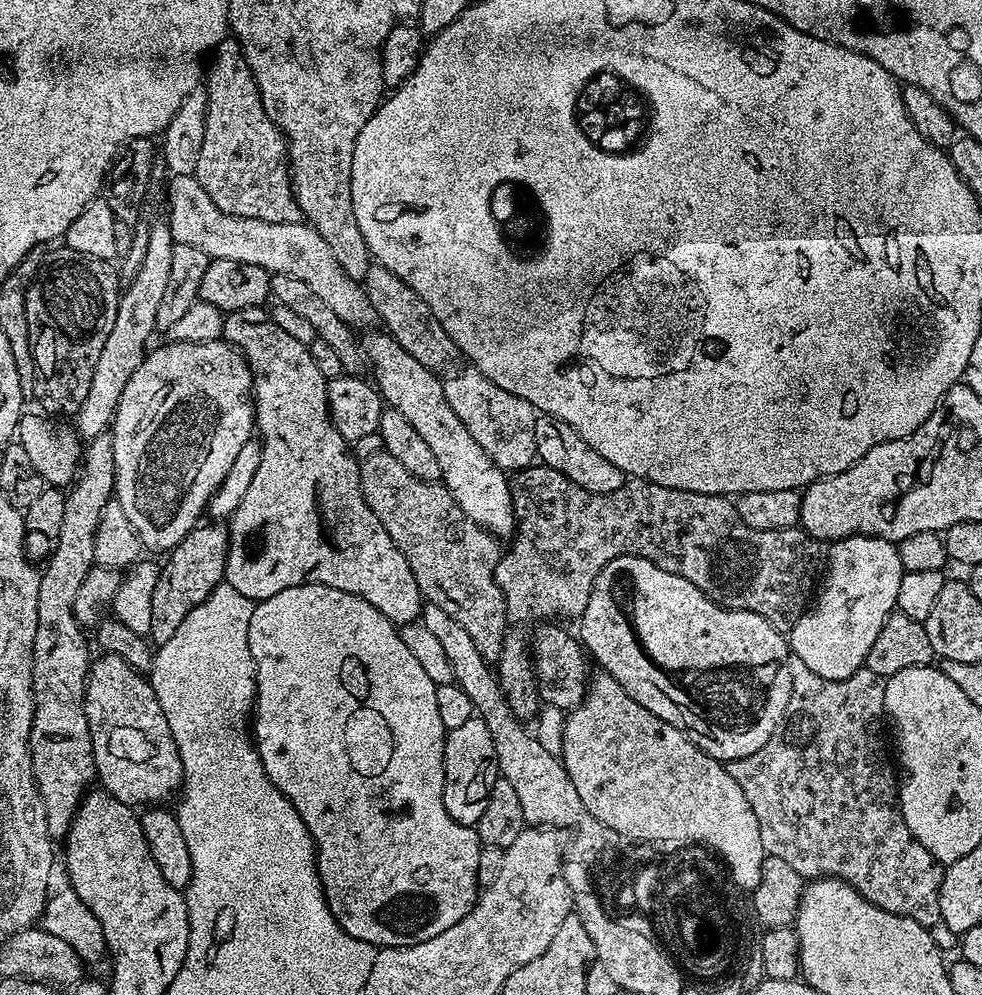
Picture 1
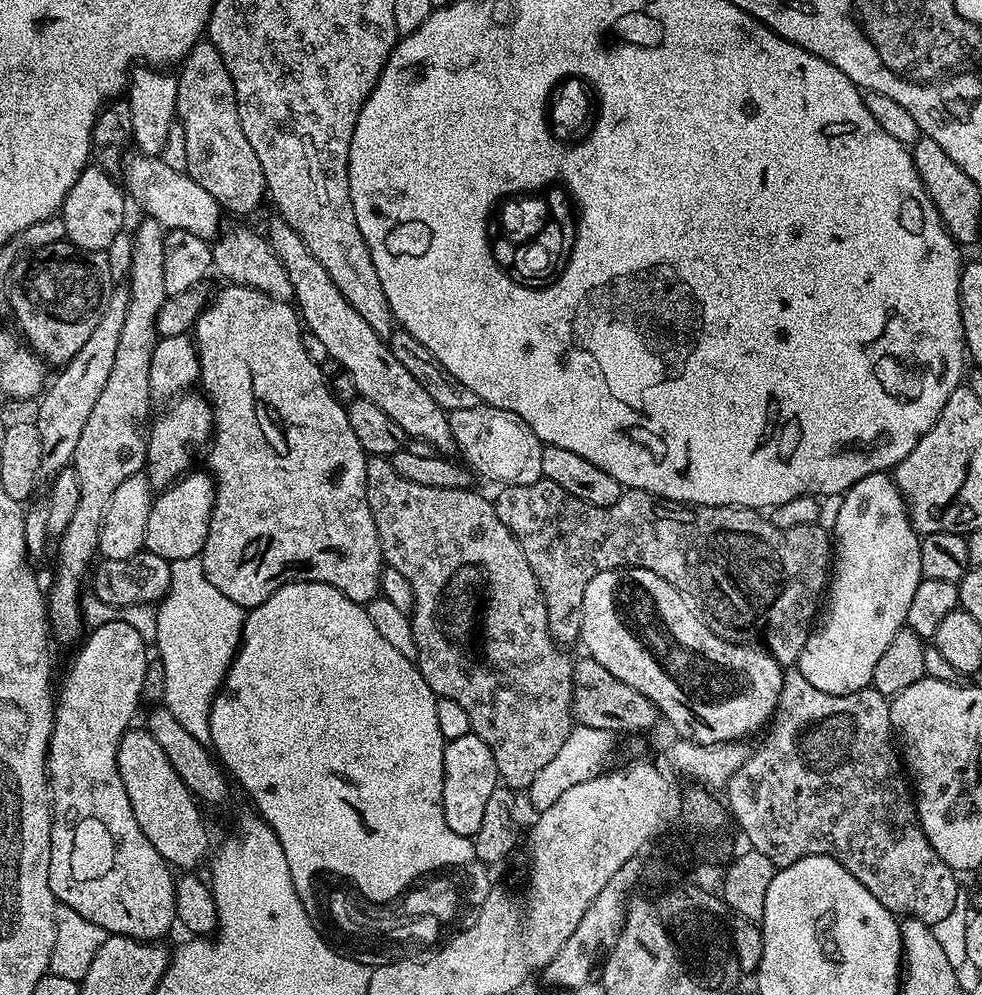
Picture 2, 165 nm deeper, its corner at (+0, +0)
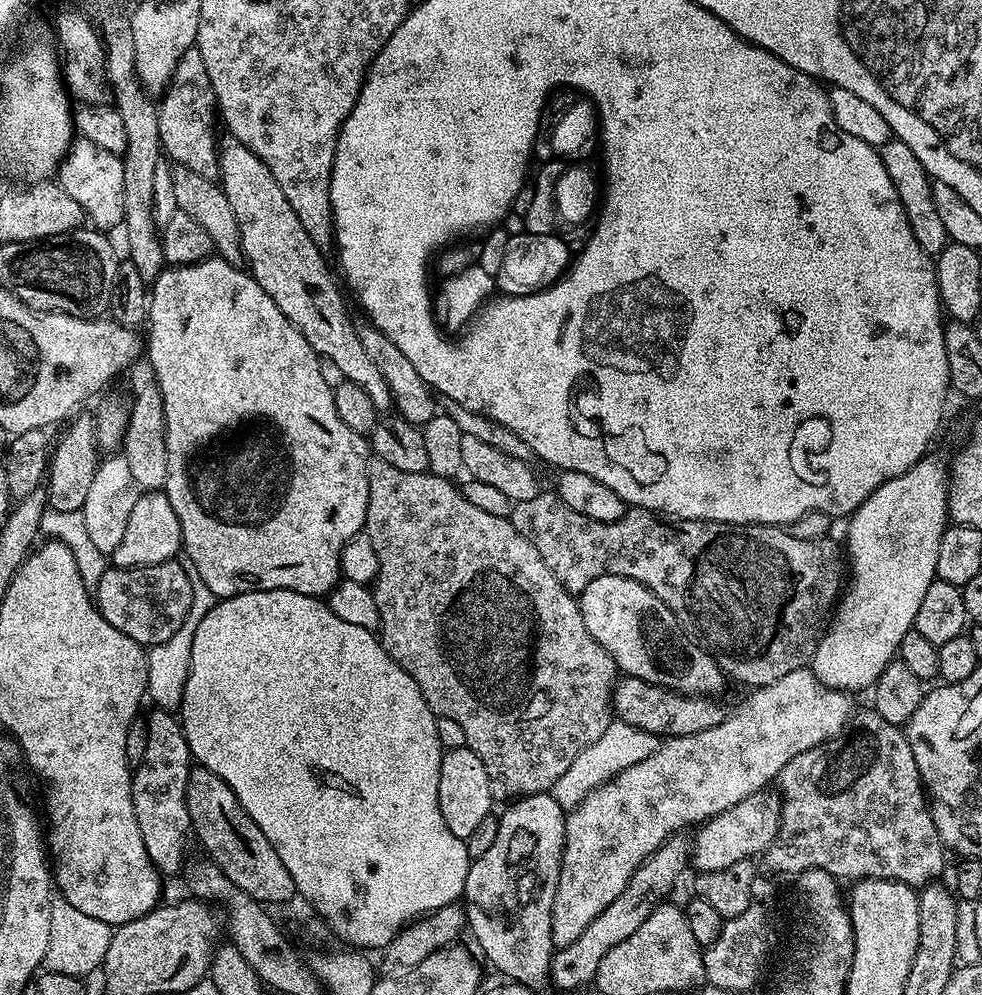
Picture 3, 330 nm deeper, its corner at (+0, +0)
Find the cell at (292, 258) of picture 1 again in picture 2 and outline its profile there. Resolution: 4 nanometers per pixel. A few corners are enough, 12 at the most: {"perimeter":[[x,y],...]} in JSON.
{"perimeter":[[164,158],[125,159],[122,184],[167,231],[215,241],[222,209]]}

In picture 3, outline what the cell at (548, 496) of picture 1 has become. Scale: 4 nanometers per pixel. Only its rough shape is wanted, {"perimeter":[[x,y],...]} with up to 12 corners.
{"perimeter":[[552,490],[510,519],[565,590],[634,574],[725,677],[811,665],[841,545],[618,522]]}

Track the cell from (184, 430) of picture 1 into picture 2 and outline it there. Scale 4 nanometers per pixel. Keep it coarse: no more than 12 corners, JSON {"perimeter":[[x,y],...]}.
{"perimeter":[[184,394],[147,429],[146,475],[163,490],[207,445],[214,408]]}

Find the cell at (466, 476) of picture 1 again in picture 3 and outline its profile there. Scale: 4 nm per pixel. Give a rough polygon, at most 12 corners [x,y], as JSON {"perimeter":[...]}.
{"perimeter":[[220,148],[218,183],[247,271],[362,386],[392,391],[358,342],[345,293],[270,166]]}

